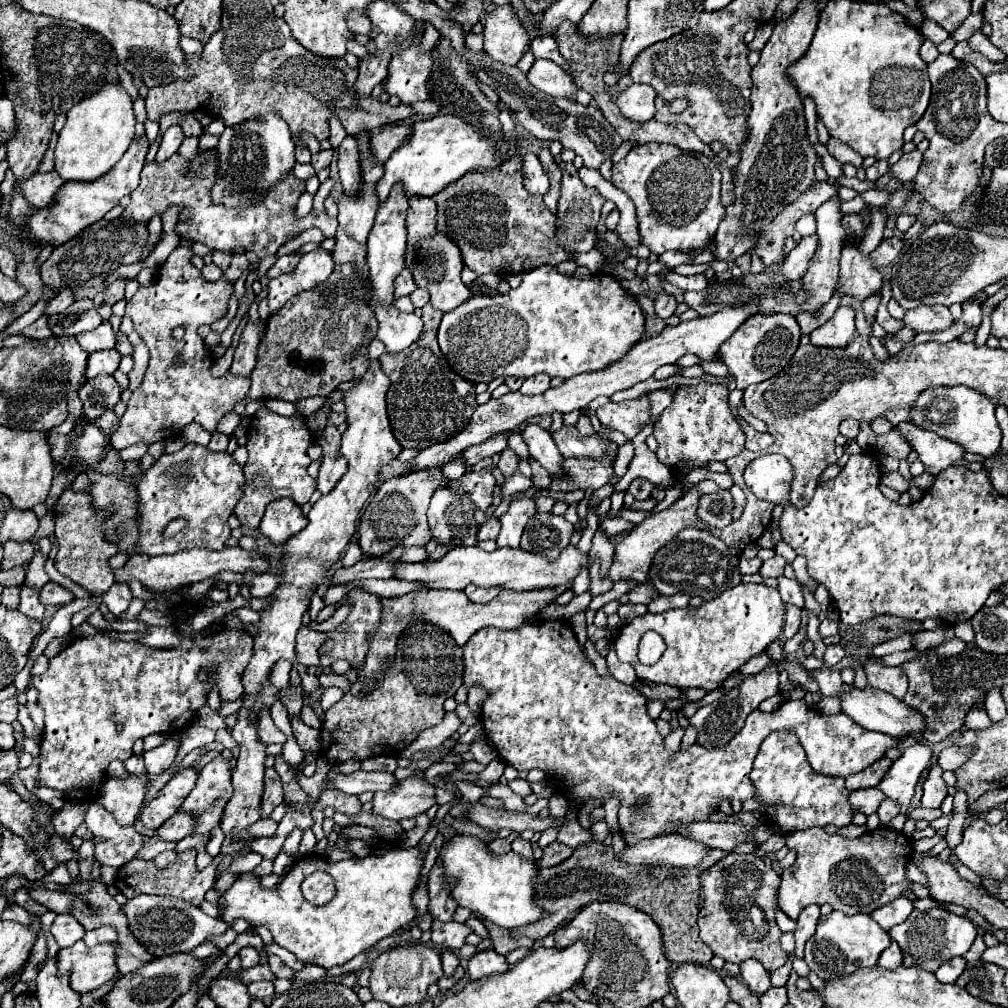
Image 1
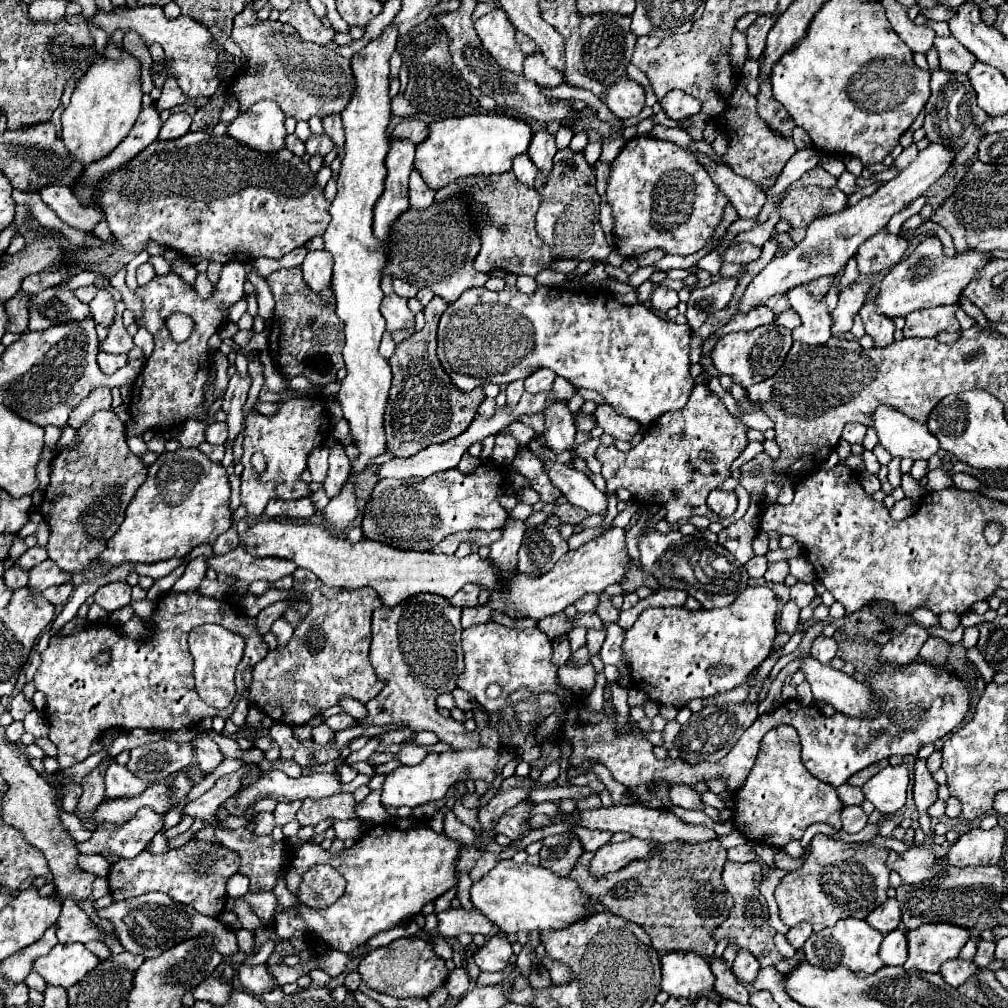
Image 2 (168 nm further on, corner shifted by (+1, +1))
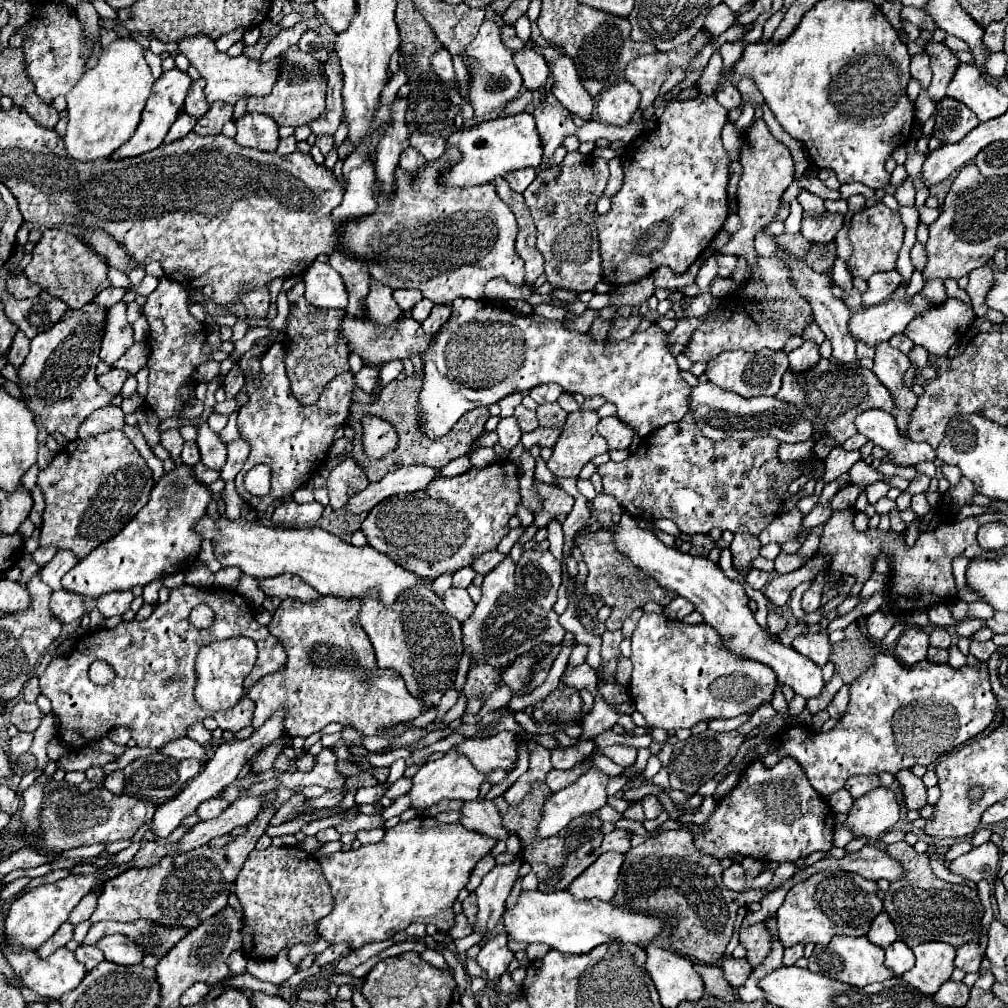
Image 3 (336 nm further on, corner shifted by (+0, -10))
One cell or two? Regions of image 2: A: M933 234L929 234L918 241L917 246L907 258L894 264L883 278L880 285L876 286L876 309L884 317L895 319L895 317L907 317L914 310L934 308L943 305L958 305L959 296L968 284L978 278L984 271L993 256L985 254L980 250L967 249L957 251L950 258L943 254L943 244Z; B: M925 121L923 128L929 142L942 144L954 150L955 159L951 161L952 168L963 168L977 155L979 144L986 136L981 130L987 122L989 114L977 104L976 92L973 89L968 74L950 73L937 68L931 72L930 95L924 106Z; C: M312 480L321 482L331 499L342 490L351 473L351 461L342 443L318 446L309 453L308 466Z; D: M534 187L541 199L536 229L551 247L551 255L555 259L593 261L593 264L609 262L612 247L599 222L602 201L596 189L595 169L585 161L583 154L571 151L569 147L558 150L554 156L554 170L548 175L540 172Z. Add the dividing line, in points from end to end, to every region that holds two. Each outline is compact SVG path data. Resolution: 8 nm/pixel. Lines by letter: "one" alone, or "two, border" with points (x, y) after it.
A: one
B: one
C: two, border (328, 447), (327, 471), (322, 482)
D: one

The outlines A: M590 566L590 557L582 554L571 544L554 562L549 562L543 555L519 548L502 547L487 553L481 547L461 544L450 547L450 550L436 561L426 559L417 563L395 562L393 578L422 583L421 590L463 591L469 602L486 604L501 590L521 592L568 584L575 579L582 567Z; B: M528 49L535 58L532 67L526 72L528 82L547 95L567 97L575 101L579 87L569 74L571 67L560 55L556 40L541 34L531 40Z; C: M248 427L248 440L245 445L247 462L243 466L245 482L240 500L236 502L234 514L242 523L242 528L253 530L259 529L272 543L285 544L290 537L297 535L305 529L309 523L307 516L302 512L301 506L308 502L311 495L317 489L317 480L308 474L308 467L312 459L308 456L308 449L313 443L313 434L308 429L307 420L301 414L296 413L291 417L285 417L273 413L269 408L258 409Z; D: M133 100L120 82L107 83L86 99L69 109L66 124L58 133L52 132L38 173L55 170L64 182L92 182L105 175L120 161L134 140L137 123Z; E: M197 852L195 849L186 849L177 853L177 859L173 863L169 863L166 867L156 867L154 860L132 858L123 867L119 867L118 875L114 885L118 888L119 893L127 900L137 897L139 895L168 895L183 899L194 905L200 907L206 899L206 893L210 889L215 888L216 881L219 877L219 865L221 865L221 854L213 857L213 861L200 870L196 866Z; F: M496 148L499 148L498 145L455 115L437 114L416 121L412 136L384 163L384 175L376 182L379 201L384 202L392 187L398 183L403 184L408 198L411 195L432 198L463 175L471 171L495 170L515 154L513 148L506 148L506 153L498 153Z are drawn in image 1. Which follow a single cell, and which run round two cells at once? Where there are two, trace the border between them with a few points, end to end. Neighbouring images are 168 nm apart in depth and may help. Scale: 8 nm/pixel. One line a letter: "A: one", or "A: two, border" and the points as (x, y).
A: two, border (463, 590), (467, 585), (485, 588), (497, 587), (500, 590)
B: two, border (535, 58), (548, 58), (568, 72)
C: two, border (301, 505), (291, 498), (275, 498), (265, 507), (258, 525), (259, 528)
D: two, border (58, 134), (53, 151), (55, 169)
E: one
F: one

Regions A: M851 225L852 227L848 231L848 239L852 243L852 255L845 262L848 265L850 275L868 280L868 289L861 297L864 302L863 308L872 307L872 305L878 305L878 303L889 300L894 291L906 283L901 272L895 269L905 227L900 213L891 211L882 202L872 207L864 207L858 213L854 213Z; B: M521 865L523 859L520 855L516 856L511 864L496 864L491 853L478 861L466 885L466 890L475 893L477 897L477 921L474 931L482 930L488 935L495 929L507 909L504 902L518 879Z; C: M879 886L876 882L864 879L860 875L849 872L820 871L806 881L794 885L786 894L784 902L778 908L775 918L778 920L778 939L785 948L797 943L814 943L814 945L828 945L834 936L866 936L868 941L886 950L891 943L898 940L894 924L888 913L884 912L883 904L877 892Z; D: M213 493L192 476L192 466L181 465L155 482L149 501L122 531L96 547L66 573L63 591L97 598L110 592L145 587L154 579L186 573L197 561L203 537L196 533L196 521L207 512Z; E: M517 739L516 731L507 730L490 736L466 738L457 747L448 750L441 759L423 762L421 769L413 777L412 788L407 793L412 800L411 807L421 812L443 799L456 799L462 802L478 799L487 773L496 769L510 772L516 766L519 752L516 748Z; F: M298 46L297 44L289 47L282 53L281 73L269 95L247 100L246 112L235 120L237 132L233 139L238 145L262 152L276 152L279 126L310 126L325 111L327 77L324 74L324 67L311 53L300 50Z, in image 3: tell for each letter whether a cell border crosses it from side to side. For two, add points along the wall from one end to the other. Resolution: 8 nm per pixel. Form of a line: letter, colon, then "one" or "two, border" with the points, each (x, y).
A: two, border (894, 268), (877, 271), (868, 280)
B: two, border (496, 865), (481, 879), (473, 892)
C: two, border (883, 910), (871, 921), (866, 935)
D: one
E: two, border (454, 748), (461, 752), (484, 776)
F: two, border (246, 112), (254, 111), (267, 114), (279, 125)

